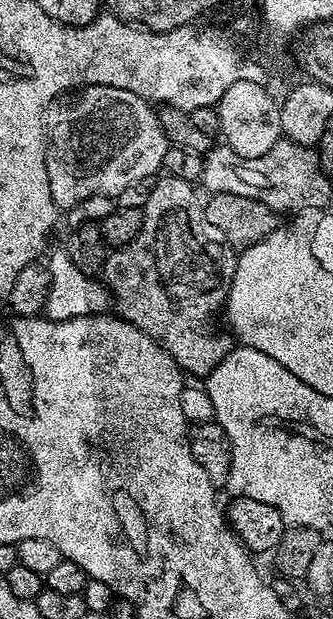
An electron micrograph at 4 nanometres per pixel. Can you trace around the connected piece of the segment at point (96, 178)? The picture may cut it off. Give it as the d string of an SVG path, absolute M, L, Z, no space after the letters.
M86 86L64 101L51 111L47 119L44 151L46 172L50 176L50 196L54 196L54 204L61 211L73 210L90 196L121 194L128 186L143 183L143 178L161 173L170 143L162 132L159 113L143 98L117 86Z

